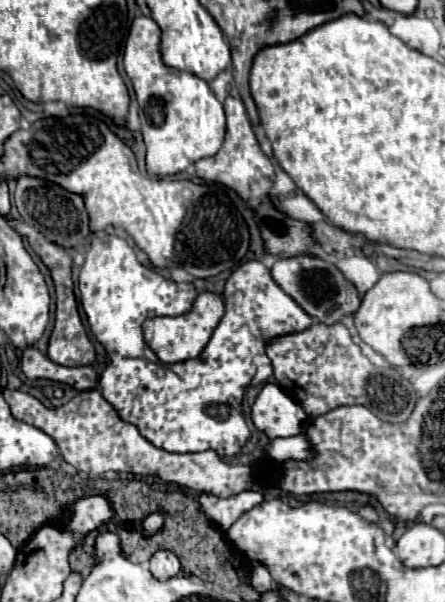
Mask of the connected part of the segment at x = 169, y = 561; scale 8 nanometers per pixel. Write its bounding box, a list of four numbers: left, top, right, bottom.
[150,551,182,581]

